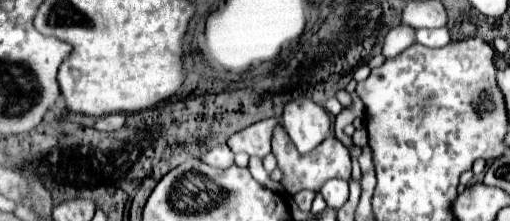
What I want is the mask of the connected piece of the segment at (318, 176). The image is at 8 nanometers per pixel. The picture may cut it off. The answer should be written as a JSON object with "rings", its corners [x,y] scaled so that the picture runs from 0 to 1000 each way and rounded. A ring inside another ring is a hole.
{"rings":[[[543,566],[543,584],[535,593],[535,638],[531,638],[531,665],[535,665],[535,701],[543,719],[543,756],[551,765],[555,783],[555,810],[551,810],[551,837],[555,855],[567,873],[567,882],[578,882],[586,873],[590,855],[606,855],[606,864],[625,864],[629,855],[629,828],[637,828],[641,810],[688,810],[688,719],[684,719],[684,683],[680,665],[653,611],[645,611],[629,656],[622,656],[622,674],[614,674],[610,692],[598,692],[590,701],[578,656],[567,638],[567,611],[559,602],[559,584],[551,566]]]}

